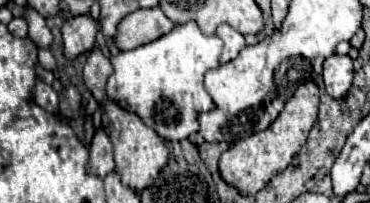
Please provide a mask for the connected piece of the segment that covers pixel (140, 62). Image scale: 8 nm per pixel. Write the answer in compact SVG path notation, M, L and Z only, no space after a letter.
M195 21L175 25L163 37L159 37L159 39L147 43L147 45L141 45L137 49L121 51L119 55L111 57L111 65L113 65L115 71L107 81L107 95L117 105L121 105L123 109L127 109L131 113L137 113L145 121L145 125L149 125L151 129L157 131L159 137L163 137L167 141L187 139L189 135L197 133L197 129L199 129L197 115L201 111L211 111L213 109L213 101L211 101L209 93L203 87L203 75L209 69L219 65L221 47L223 47L223 41L217 35L203 35Z

